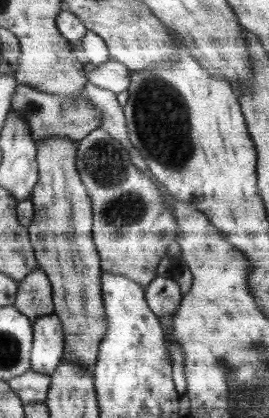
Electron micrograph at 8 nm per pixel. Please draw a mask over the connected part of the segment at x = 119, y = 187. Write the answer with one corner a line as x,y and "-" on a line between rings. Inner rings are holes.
101,128
91,131
78,141
76,167
92,202
92,239
100,256
101,272
128,276
147,288
157,276
157,267
166,255
169,244
176,241
177,222
171,205
165,201
165,197
161,197
151,176
133,165
129,151

